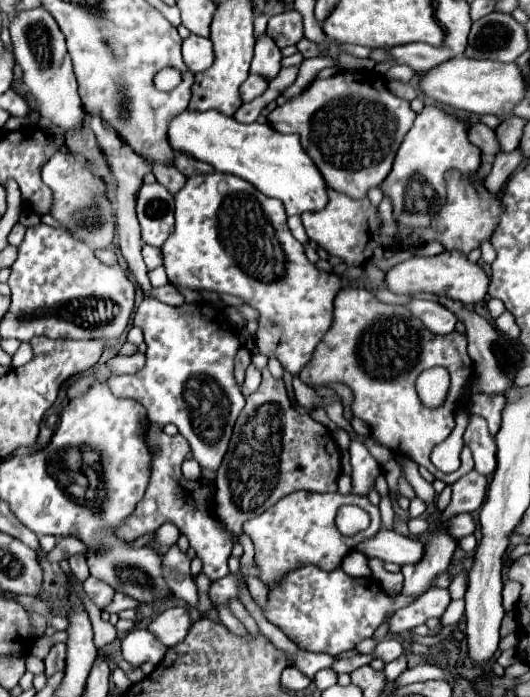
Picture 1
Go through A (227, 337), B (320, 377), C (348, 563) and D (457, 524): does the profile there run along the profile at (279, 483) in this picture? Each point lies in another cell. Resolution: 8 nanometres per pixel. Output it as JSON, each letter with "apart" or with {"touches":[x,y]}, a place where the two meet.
{"A":{"touches":[231,433]},"B":"apart","C":"apart","D":"apart"}

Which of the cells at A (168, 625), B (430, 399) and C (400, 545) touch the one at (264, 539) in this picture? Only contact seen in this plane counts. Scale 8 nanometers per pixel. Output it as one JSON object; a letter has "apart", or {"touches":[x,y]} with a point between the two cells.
{"A":"apart","B":"apart","C":{"touches":[367,538]}}

